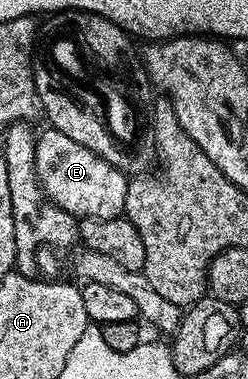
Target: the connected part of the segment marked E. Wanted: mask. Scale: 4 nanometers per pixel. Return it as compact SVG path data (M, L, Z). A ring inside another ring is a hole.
M53 129L37 136L36 165L38 177L49 200L75 217L119 218L126 210L127 176L122 176L121 166L109 163L92 149L64 137Z

